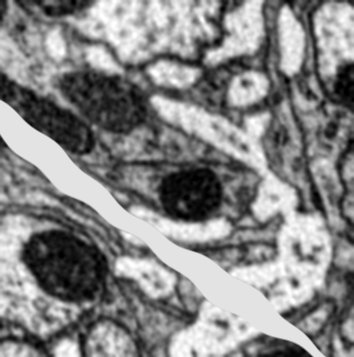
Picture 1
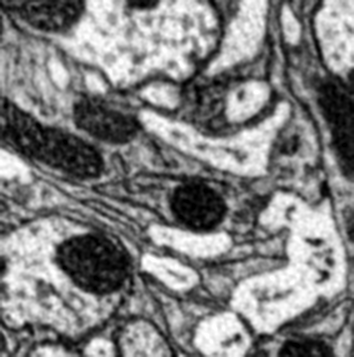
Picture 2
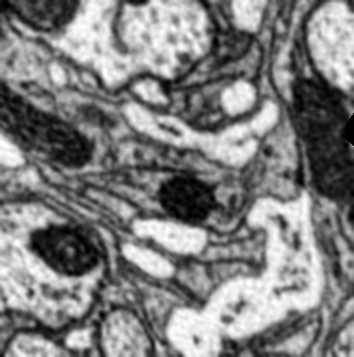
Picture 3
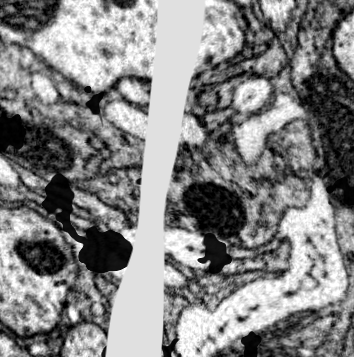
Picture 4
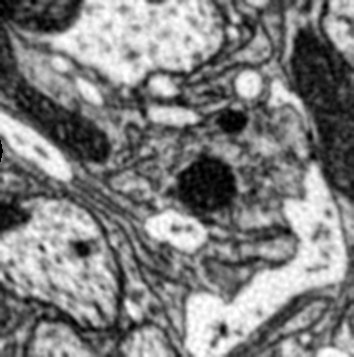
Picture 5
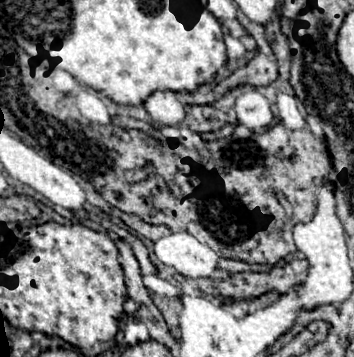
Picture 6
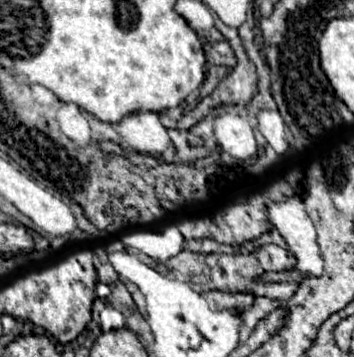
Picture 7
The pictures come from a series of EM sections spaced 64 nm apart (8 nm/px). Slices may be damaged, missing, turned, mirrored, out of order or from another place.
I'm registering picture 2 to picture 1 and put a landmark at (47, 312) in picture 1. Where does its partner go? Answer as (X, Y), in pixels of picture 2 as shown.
(79, 310)

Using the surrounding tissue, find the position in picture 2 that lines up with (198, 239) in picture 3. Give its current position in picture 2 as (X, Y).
(216, 246)

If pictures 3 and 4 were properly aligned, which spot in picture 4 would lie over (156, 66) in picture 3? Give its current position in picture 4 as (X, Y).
(144, 66)

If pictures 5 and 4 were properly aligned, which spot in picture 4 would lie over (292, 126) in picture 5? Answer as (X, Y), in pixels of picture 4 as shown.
(298, 141)

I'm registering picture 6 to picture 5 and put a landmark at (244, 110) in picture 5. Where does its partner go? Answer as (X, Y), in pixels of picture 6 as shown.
(253, 139)

